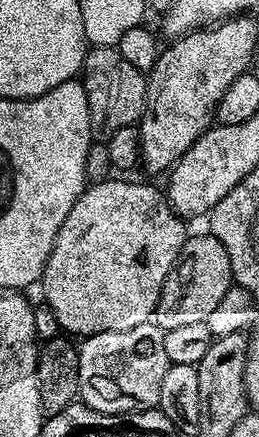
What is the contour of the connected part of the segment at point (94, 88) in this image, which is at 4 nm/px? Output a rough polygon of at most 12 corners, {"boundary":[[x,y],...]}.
{"boundary":[[92,47],[82,82],[100,137],[144,112],[145,72]]}

